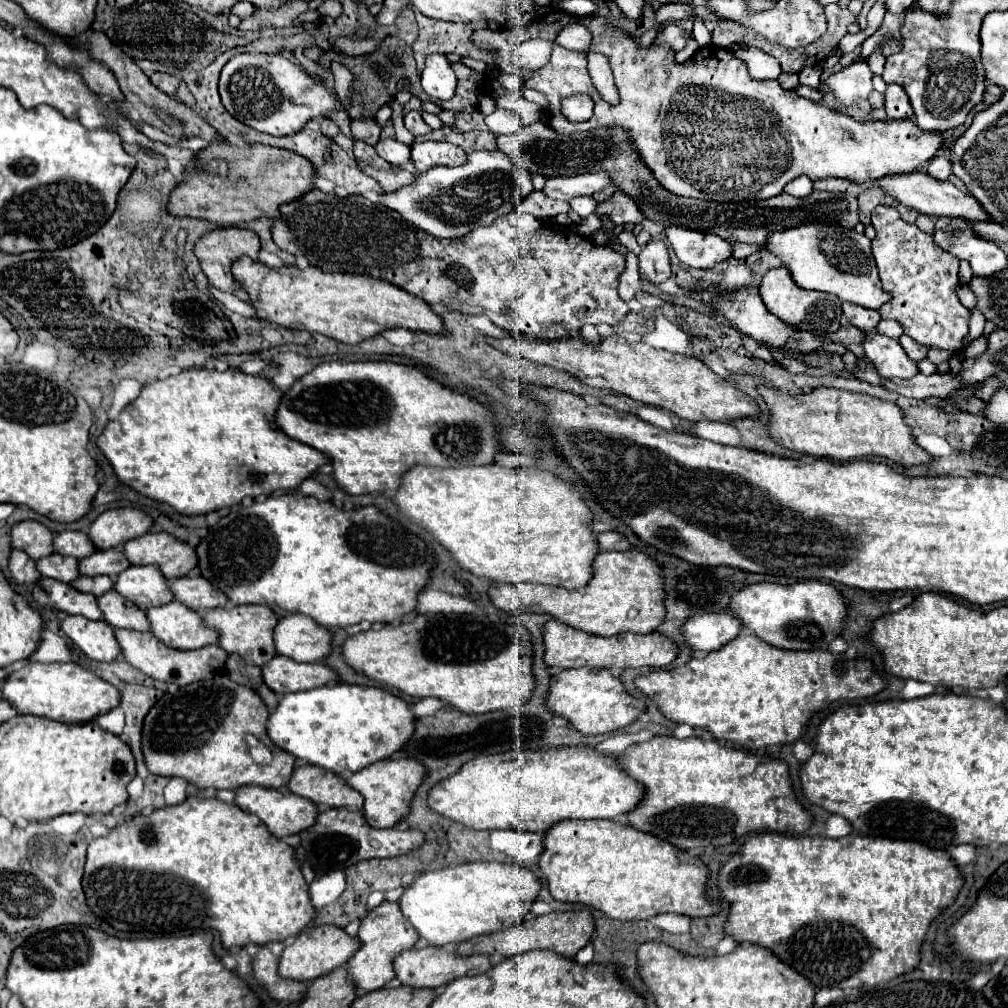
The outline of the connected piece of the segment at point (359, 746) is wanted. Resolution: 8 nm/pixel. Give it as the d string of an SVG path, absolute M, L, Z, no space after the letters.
M329 684L315 690L303 690L295 694L285 694L279 698L279 706L271 712L267 722L269 738L283 750L291 752L295 758L305 760L315 766L323 766L335 774L355 774L361 768L385 760L391 754L399 752L415 732L415 714L411 706L391 694L389 690L375 686L357 686L357 684Z

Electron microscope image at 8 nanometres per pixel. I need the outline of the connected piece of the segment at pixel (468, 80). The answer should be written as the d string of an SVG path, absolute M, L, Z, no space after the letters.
M457 62L455 66L455 74L457 74L457 92L453 96L453 100L449 102L437 102L441 104L445 110L455 110L455 112L477 112L479 110L479 96L487 96L489 94L489 76L475 72L471 68L467 68L465 64Z

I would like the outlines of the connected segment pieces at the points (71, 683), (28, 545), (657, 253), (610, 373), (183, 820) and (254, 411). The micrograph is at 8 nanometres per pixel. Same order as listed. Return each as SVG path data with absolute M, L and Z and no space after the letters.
M29 662L21 670L9 674L3 686L3 698L11 702L21 714L35 714L67 724L79 724L79 722L91 722L97 716L113 710L119 704L121 694L113 684L109 684L107 680L103 680L101 676L79 664Z
M25 520L15 524L11 530L13 548L23 550L29 554L29 558L39 560L43 556L53 554L53 532L35 520Z
M651 240L639 254L639 272L653 284L661 284L671 276L669 254L663 240Z
M507 334L503 338L487 338L487 342L493 348L507 352L511 356L521 356L525 360L563 370L587 386L613 390L637 402L669 410L679 418L691 422L699 420L729 422L733 418L753 416L759 410L753 398L745 396L733 384L711 372L699 358L659 350L645 342L627 342L623 338L609 336L603 338L599 344L589 344L579 334L549 342L527 342Z
M189 796L185 802L177 806L165 806L155 810L151 816L137 816L131 822L121 824L119 828L113 828L107 836L93 838L87 848L87 864L85 864L85 876L83 876L83 890L87 896L87 904L93 910L93 914L101 920L105 920L109 926L115 930L123 932L125 938L157 938L157 936L183 936L183 934L193 934L203 928L215 928L221 932L223 946L225 944L235 944L235 946L247 946L247 944L259 944L265 946L269 942L285 942L291 936L297 936L315 916L315 908L309 900L309 886L305 878L301 878L301 868L293 856L293 848L285 844L283 840L275 838L267 826L257 820L255 816L247 814L235 804L225 804L219 798L199 798L199 796Z
M229 368L225 372L217 372L217 370L183 370L181 374L177 376L169 376L167 380L155 380L147 386L143 386L139 398L135 402L131 402L117 420L109 422L103 430L103 434L97 438L97 446L101 448L101 452L107 456L107 460L111 462L115 474L119 476L121 482L129 484L135 492L147 496L147 498L153 498L153 500L159 500L159 502L165 502L169 506L173 506L177 512L185 514L185 516L195 516L195 514L209 514L213 510L221 510L221 508L227 508L227 506L235 506L235 504L241 504L241 500L245 496L259 496L259 494L273 494L277 490L295 490L303 480L307 480L313 472L317 472L319 466L327 464L329 462L329 456L303 444L303 442L297 442L293 438L289 438L287 434L283 434L277 424L275 424L275 412L277 412L277 406L279 406L279 400L281 400L283 392L273 384L269 382L267 378L263 376L253 376L253 374L245 374L241 370L235 370L235 368Z

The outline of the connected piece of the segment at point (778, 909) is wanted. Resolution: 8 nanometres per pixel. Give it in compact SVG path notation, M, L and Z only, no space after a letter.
M765 832L747 838L747 842L741 846L737 854L733 854L725 866L719 872L719 890L721 898L731 904L731 916L725 926L727 934L733 934L739 942L751 942L765 946L773 950L783 962L793 966L797 972L801 972L805 978L809 978L817 988L821 986L841 986L841 988L865 988L865 990L875 990L891 982L893 978L913 972L919 966L919 954L921 954L921 944L925 940L925 934L931 926L931 922L955 902L959 890L963 888L963 874L959 866L953 862L953 858L945 850L933 850L927 848L915 840L895 840L895 838L883 838L883 836L859 836L859 834L849 834L845 838L825 838L823 846L823 836L787 836L787 834L775 834L775 832Z

